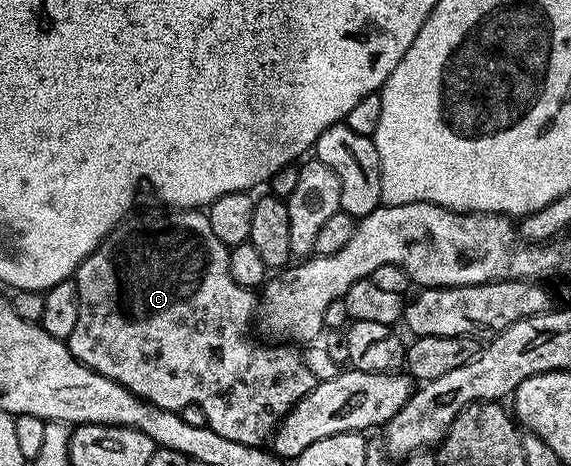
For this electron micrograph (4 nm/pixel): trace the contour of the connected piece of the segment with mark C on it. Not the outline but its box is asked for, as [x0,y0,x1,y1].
[69,210,315,446]

